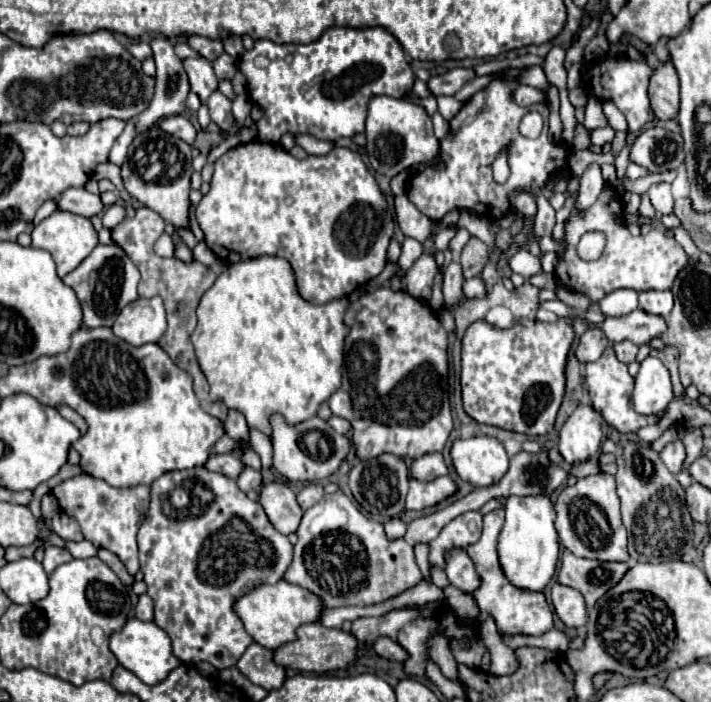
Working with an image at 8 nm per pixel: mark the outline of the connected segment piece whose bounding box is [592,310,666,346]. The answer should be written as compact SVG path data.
M634 310L620 318L606 318L602 324L592 324L604 330L610 342L632 340L636 346L648 344L650 338L662 336L666 330L664 316L652 316L644 310Z

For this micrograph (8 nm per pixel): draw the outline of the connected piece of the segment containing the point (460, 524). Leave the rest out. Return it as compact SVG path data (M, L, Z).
M464 512L446 524L436 540L430 542L430 566L444 568L444 556L452 548L468 548L480 538L482 532L482 514Z

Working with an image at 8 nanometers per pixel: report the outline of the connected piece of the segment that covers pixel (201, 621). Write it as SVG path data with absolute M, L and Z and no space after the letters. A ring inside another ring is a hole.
M206 468L176 470L154 480L150 488L152 500L146 520L138 532L138 548L140 568L148 584L148 596L154 600L154 622L168 632L172 638L172 652L184 664L210 662L218 670L232 668L244 650L254 642L248 632L244 632L244 624L232 606L252 588L260 584L276 584L284 578L284 572L292 564L292 544L288 536L276 532L276 528L268 524L268 516L264 516L260 502L250 500L244 492L240 492L238 484L224 478L224 474L208 472ZM200 482L212 492L212 502L208 508L202 506Z

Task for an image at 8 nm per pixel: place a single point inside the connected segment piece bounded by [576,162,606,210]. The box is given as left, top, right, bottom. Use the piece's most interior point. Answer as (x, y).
(591, 184)

